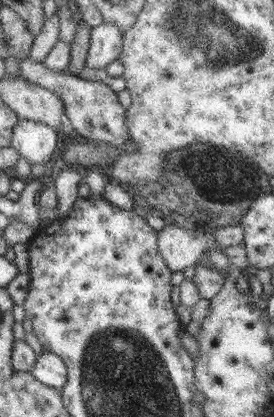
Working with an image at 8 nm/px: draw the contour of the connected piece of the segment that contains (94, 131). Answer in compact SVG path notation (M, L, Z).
M29 57L21 58L18 63L20 63L18 72L21 79L48 89L59 97L64 107L64 115L80 140L107 144L119 149L127 142L129 137L125 123L126 109L117 101L116 92L109 88L105 78L100 79L99 82L88 81L65 70L48 68L42 61L35 61Z

